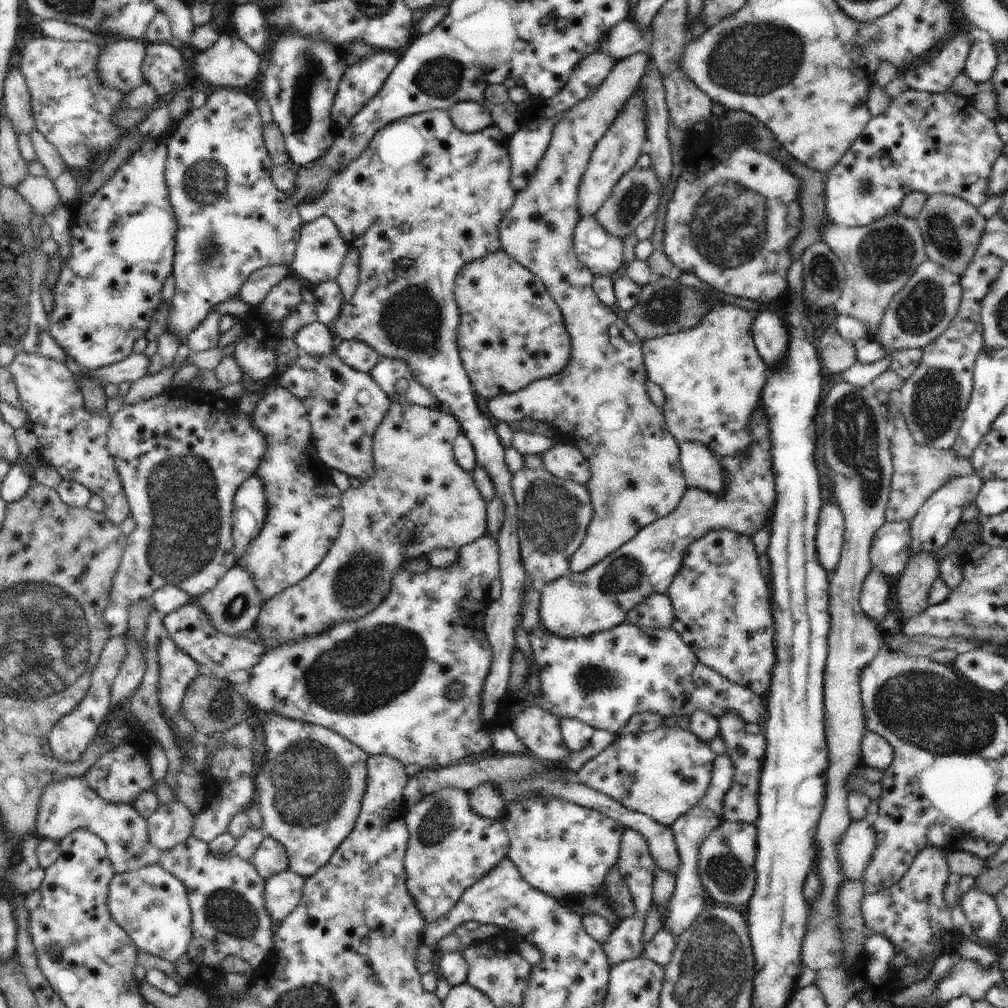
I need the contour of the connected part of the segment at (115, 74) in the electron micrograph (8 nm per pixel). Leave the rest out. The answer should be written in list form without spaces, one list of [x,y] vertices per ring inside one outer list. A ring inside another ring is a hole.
[[[118,39],[102,46],[97,58],[101,83],[125,95],[138,88],[143,83],[141,66],[147,44],[145,39]]]

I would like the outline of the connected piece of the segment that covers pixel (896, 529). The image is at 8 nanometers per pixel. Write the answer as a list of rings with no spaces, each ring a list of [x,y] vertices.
[[[886,521],[876,531],[869,548],[873,568],[888,576],[901,574],[911,556],[910,541],[911,521]]]

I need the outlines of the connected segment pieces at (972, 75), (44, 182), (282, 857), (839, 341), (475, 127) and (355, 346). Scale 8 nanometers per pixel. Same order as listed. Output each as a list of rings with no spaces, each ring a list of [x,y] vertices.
[[[973,41],[963,71],[972,82],[982,84],[992,78],[998,59],[994,43]]]
[[[28,174],[14,190],[26,200],[26,205],[33,209],[34,215],[50,214],[56,205],[61,204],[58,190],[47,176]]]
[[[264,837],[251,858],[251,863],[264,882],[289,868],[287,850],[282,843],[272,837]]]
[[[833,326],[824,332],[815,348],[818,348],[816,352],[822,368],[834,376],[841,375],[852,364],[858,363],[855,343],[842,338]]]
[[[462,101],[448,110],[454,126],[463,133],[477,133],[493,124],[491,108],[478,101]]]
[[[352,339],[342,341],[336,348],[335,353],[350,368],[355,368],[365,373],[370,373],[383,357],[366,342]]]

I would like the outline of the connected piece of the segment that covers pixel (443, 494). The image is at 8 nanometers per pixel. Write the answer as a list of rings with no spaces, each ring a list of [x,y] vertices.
[[[391,401],[391,405],[388,407],[384,418],[382,418],[381,423],[378,424],[374,431],[372,441],[374,474],[359,487],[351,486],[341,494],[343,521],[334,544],[324,555],[320,564],[303,581],[287,588],[283,593],[273,596],[262,605],[262,610],[255,622],[255,632],[263,640],[265,652],[294,641],[305,641],[307,637],[317,637],[319,633],[326,632],[327,629],[331,629],[334,625],[341,622],[359,621],[362,617],[374,612],[374,609],[377,609],[378,605],[382,604],[382,601],[389,593],[395,573],[404,570],[402,566],[404,566],[407,560],[426,556],[434,549],[456,549],[458,551],[464,545],[470,544],[485,535],[487,529],[487,504],[476,486],[474,486],[473,478],[458,466],[453,453],[453,442],[461,432],[461,426],[457,418],[444,407],[431,409],[410,403]]]

